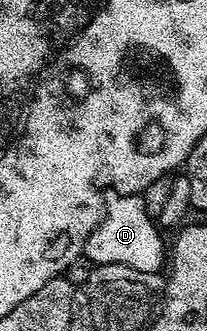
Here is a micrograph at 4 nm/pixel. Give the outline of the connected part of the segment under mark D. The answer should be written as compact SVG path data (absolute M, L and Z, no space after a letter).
M140 194L136 196L117 196L108 201L105 216L91 230L91 234L85 243L84 255L92 262L98 264L118 264L119 266L131 266L131 270L143 270L144 272L161 272L167 264L167 240L163 237L162 229L154 217L147 214L147 206L143 206L143 198Z

